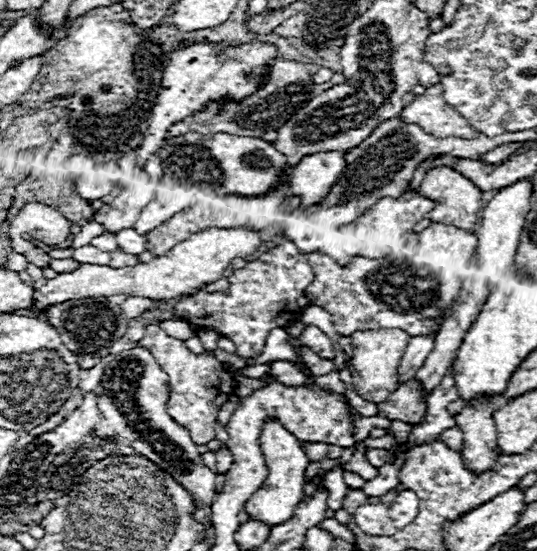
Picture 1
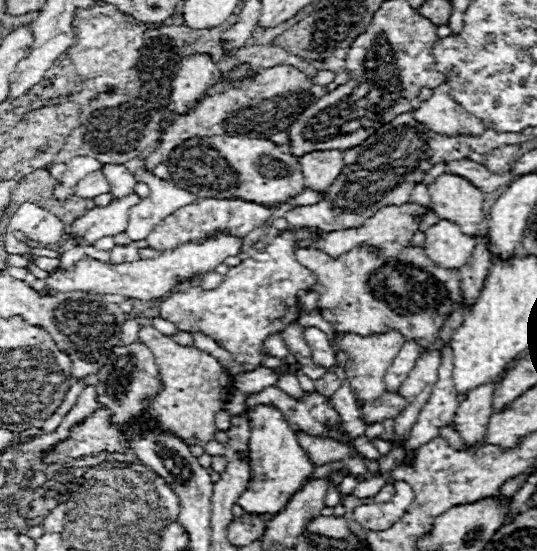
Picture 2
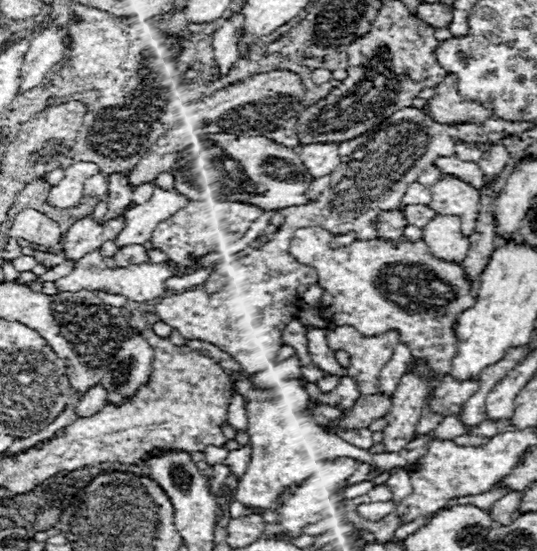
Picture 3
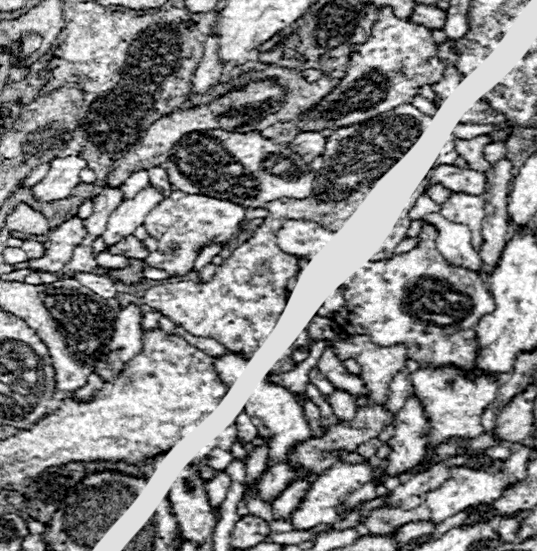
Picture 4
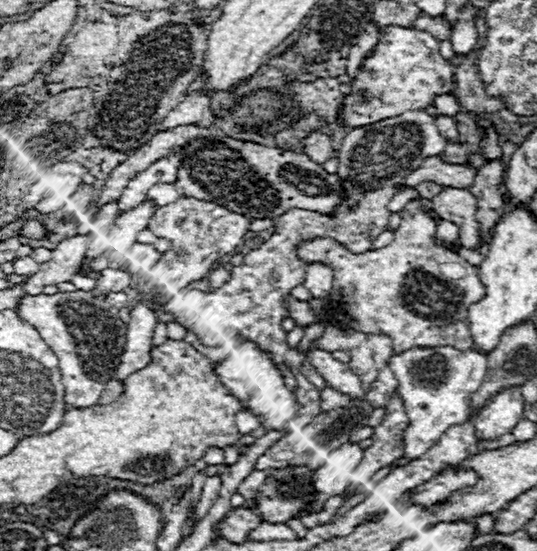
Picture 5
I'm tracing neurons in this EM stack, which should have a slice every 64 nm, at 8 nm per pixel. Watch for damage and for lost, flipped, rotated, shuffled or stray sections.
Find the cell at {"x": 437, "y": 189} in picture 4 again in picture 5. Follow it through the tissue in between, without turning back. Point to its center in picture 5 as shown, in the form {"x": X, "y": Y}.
{"x": 427, "y": 190}

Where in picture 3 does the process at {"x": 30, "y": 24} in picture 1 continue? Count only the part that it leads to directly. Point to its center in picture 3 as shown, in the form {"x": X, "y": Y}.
{"x": 2, "y": 86}

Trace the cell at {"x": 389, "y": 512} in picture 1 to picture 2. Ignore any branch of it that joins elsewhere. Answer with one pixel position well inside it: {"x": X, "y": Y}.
{"x": 379, "y": 517}

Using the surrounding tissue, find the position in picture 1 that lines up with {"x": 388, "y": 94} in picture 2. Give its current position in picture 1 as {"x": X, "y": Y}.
{"x": 383, "y": 93}

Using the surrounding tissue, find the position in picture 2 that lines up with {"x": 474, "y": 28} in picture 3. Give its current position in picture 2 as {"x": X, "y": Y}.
{"x": 475, "y": 31}

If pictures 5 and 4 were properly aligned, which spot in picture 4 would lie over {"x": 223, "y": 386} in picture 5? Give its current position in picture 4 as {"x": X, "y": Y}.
{"x": 213, "y": 378}

